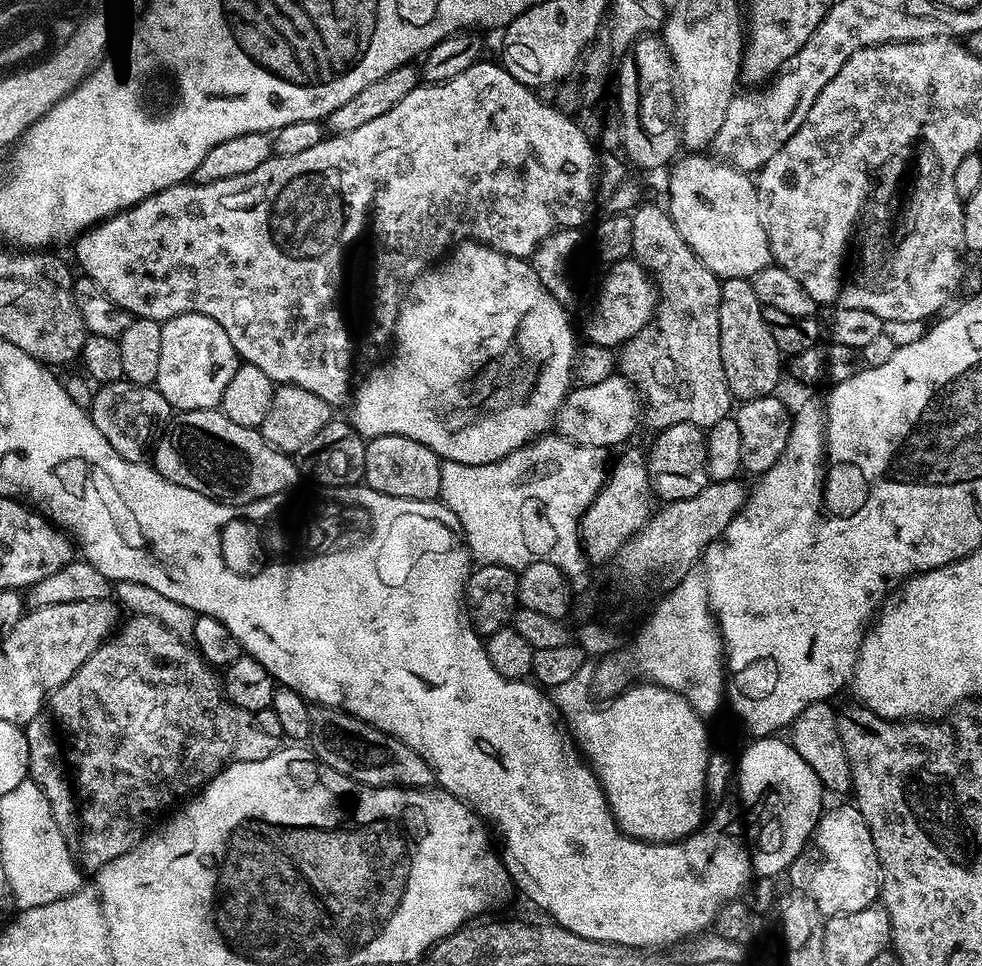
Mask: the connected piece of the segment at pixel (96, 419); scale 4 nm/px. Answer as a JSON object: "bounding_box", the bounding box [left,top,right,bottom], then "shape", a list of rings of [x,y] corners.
{"bounding_box":[90,379,174,464],"shape":[[[126,379],[101,384],[95,390],[97,392],[92,396],[90,415],[102,438],[106,438],[106,442],[110,442],[110,446],[114,446],[114,450],[118,450],[122,458],[135,464],[145,463],[144,455],[147,452],[149,455],[154,444],[152,427],[155,424],[167,425],[174,412],[166,398],[162,398],[160,391],[153,385],[135,384]]]}

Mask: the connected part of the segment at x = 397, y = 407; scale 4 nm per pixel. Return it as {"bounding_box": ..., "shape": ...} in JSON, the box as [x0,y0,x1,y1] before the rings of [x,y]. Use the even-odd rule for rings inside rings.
{"bounding_box":[350,242,578,466],"shape":[[[475,242],[457,244],[451,252],[447,253],[446,258],[433,264],[408,288],[408,295],[405,296],[404,304],[400,307],[398,314],[390,355],[383,362],[377,363],[355,385],[350,397],[352,427],[365,438],[386,434],[414,438],[418,442],[422,442],[422,446],[434,450],[434,454],[439,456],[441,461],[453,460],[470,466],[482,466],[506,458],[522,445],[529,444],[536,437],[545,435],[555,425],[558,410],[573,387],[572,363],[576,357],[578,336],[576,340],[575,334],[572,333],[572,324],[564,312],[567,312],[565,305],[553,298],[546,290],[546,286],[538,278],[536,269],[527,259],[500,252],[498,249],[490,247],[489,244]]]}

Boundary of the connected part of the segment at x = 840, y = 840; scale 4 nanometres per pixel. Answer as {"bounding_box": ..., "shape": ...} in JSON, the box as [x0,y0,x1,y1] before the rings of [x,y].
{"bounding_box":[810,803,880,917],"shape":[[[851,803],[840,804],[837,808],[829,807],[816,823],[814,848],[820,851],[820,865],[810,872],[810,891],[814,902],[818,902],[818,910],[824,917],[838,914],[854,914],[854,910],[866,910],[877,903],[880,894],[880,863],[874,850],[874,838],[870,838],[870,826],[866,826],[866,818]]]}

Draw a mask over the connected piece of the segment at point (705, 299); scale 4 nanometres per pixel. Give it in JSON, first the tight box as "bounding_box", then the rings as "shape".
{"bounding_box":[618,203,734,430],"shape":[[[641,203],[635,212],[631,213],[633,220],[633,248],[632,256],[637,260],[643,268],[647,268],[652,279],[655,280],[658,289],[658,303],[656,305],[656,316],[649,322],[645,328],[638,330],[638,334],[634,334],[634,338],[630,338],[618,352],[618,372],[619,375],[625,376],[631,382],[636,391],[640,393],[643,407],[646,409],[646,424],[652,427],[652,430],[669,428],[670,426],[678,426],[682,422],[690,422],[694,426],[705,430],[714,426],[714,422],[722,422],[722,418],[730,415],[734,408],[734,397],[730,386],[726,382],[726,370],[722,370],[722,350],[720,349],[720,285],[722,283],[719,276],[716,276],[710,270],[710,266],[706,266],[706,262],[702,262],[702,258],[698,256],[690,248],[686,242],[686,238],[682,238],[682,234],[678,234],[678,226],[674,226],[672,215],[668,213],[667,207],[656,204]]]}

